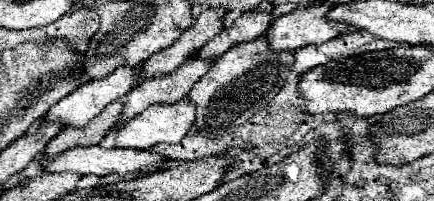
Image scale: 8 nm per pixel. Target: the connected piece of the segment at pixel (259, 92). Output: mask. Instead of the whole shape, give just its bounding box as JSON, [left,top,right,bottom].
[186,38,294,138]

